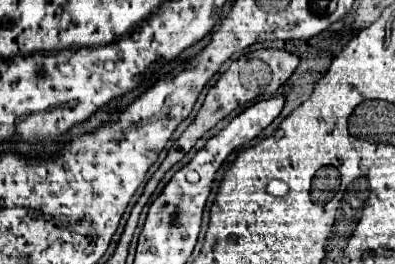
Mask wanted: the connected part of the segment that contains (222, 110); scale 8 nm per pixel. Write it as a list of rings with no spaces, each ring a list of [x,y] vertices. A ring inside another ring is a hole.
[[[259,49],[259,51],[253,51],[253,73],[251,73],[251,55],[245,55],[245,57],[239,57],[237,61],[231,63],[231,67],[219,77],[219,81],[209,89],[205,101],[203,101],[203,107],[199,109],[197,117],[193,119],[193,123],[185,129],[185,133],[181,133],[181,137],[175,141],[175,145],[169,149],[165,161],[161,163],[161,167],[155,171],[153,177],[163,177],[177,161],[183,159],[183,155],[195,145],[195,141],[199,137],[203,137],[211,127],[215,127],[223,117],[227,117],[233,109],[237,109],[239,105],[243,103],[249,103],[257,97],[263,97],[263,95],[273,95],[289,77],[291,73],[295,71],[297,63],[299,63],[299,57],[293,55],[293,53],[287,53],[287,51],[281,51],[281,49]]]

